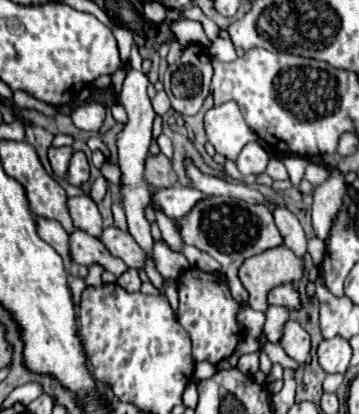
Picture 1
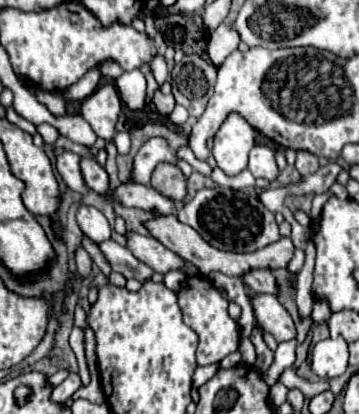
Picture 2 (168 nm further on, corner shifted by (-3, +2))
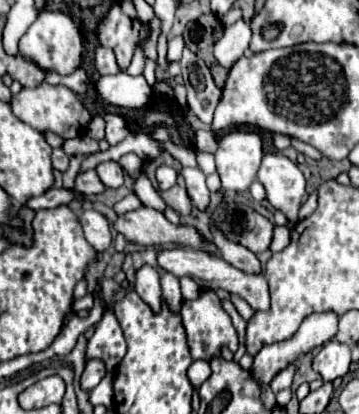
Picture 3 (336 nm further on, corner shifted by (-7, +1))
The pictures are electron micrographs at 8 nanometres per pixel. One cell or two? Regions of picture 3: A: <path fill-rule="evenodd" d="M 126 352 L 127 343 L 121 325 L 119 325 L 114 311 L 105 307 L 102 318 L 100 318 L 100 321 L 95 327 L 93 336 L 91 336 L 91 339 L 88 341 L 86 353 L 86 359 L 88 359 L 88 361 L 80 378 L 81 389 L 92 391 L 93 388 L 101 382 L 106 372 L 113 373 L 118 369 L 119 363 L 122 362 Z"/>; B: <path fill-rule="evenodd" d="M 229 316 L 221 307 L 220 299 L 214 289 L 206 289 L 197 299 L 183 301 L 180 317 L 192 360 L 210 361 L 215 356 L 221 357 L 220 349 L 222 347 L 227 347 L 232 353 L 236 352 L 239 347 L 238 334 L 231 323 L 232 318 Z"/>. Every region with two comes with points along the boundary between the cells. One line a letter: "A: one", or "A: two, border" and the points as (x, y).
A: two, border (88, 360), (93, 357), (100, 358), (105, 363), (106, 371)
B: one

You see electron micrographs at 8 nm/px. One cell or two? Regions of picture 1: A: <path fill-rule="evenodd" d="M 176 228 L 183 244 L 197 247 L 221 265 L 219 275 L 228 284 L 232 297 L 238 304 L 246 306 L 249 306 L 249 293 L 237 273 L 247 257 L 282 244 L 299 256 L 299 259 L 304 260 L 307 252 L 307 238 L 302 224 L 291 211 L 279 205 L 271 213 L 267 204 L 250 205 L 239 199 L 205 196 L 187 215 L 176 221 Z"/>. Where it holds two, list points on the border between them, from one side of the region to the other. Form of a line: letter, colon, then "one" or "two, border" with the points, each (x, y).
A: two, border (273, 213), (274, 224), (283, 243)

